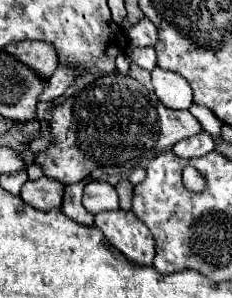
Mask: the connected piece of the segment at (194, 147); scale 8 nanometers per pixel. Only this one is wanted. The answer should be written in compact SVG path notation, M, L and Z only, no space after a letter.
M202 129L197 135L175 143L175 145L173 145L173 153L175 153L177 157L181 157L181 159L185 159L185 153L187 153L187 155L201 157L201 155L212 151L214 147L215 142L214 139L212 139L212 135Z

